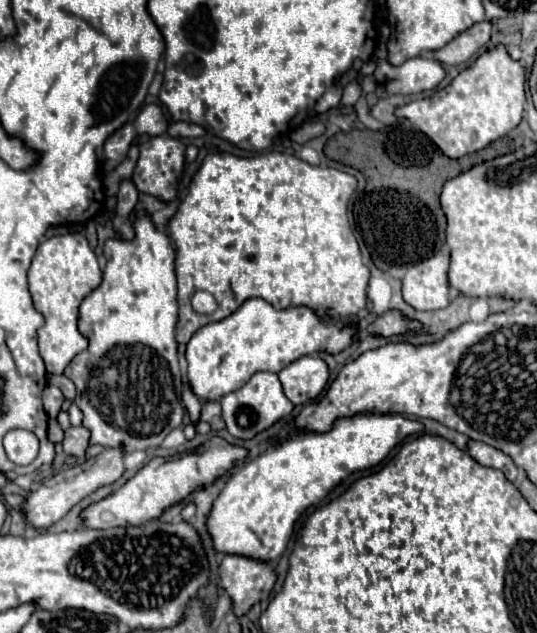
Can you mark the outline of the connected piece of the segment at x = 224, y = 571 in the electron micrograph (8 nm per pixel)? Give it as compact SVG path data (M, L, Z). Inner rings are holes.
M226 555L218 569L220 589L232 599L232 611L242 617L252 605L266 599L274 587L274 563L262 563L248 557Z

